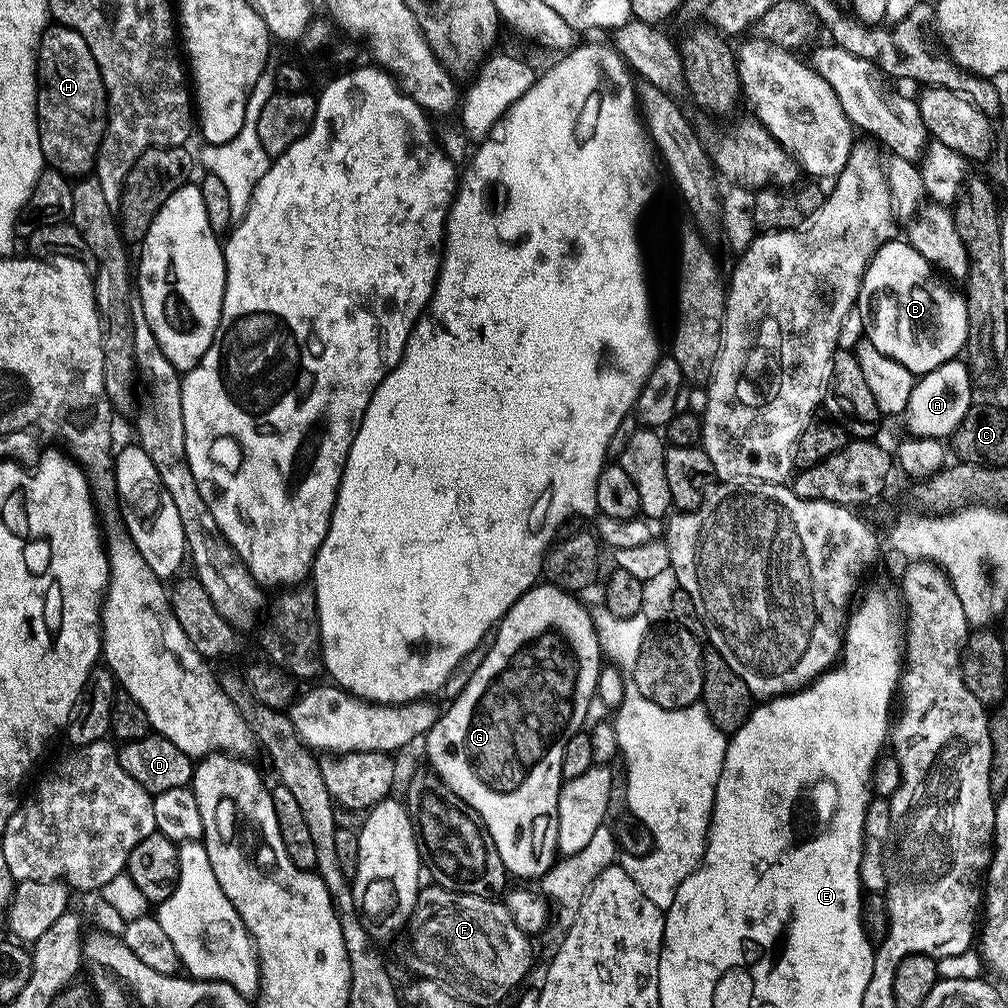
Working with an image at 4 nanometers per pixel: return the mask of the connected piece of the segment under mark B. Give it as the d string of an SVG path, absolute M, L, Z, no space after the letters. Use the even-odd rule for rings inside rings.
M893 238L872 255L872 261L860 281L859 307L869 308L872 317L866 320L866 338L882 350L894 362L902 362L906 370L917 377L927 374L946 362L957 359L965 351L968 342L968 302L963 295L951 292L945 281L934 271L930 262L914 250L914 246L904 238Z

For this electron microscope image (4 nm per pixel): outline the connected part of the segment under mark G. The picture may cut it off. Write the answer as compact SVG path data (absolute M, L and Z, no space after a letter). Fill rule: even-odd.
M547 582L537 583L510 610L506 613L500 623L494 629L494 644L490 647L489 654L482 661L482 666L478 667L474 676L470 678L466 688L462 690L458 697L451 700L447 705L448 709L441 711L437 715L434 726L428 731L426 743L428 743L428 760L432 771L438 773L442 782L462 798L480 816L480 821L484 824L484 829L488 831L488 836L494 838L494 846L504 863L504 871L516 876L535 876L541 878L551 870L558 858L558 798L562 781L562 750L566 750L566 742L574 738L585 727L584 719L588 716L588 711L592 708L592 699L596 696L596 687L600 684L600 660L602 661L602 649L600 639L596 633L596 624L592 621L592 612L584 609L579 604L577 597L571 592L565 592L563 588L557 588L555 584Z

